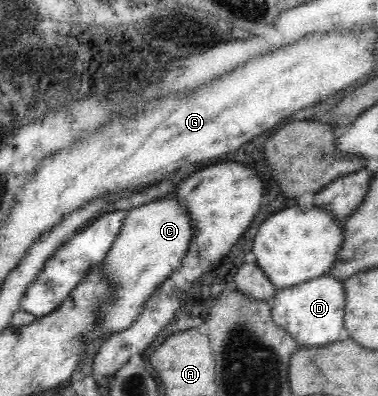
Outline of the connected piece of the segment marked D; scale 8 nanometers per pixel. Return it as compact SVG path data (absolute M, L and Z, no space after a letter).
M323 275L313 280L276 290L271 305L274 324L285 329L301 347L324 347L344 337L344 286L341 280Z

